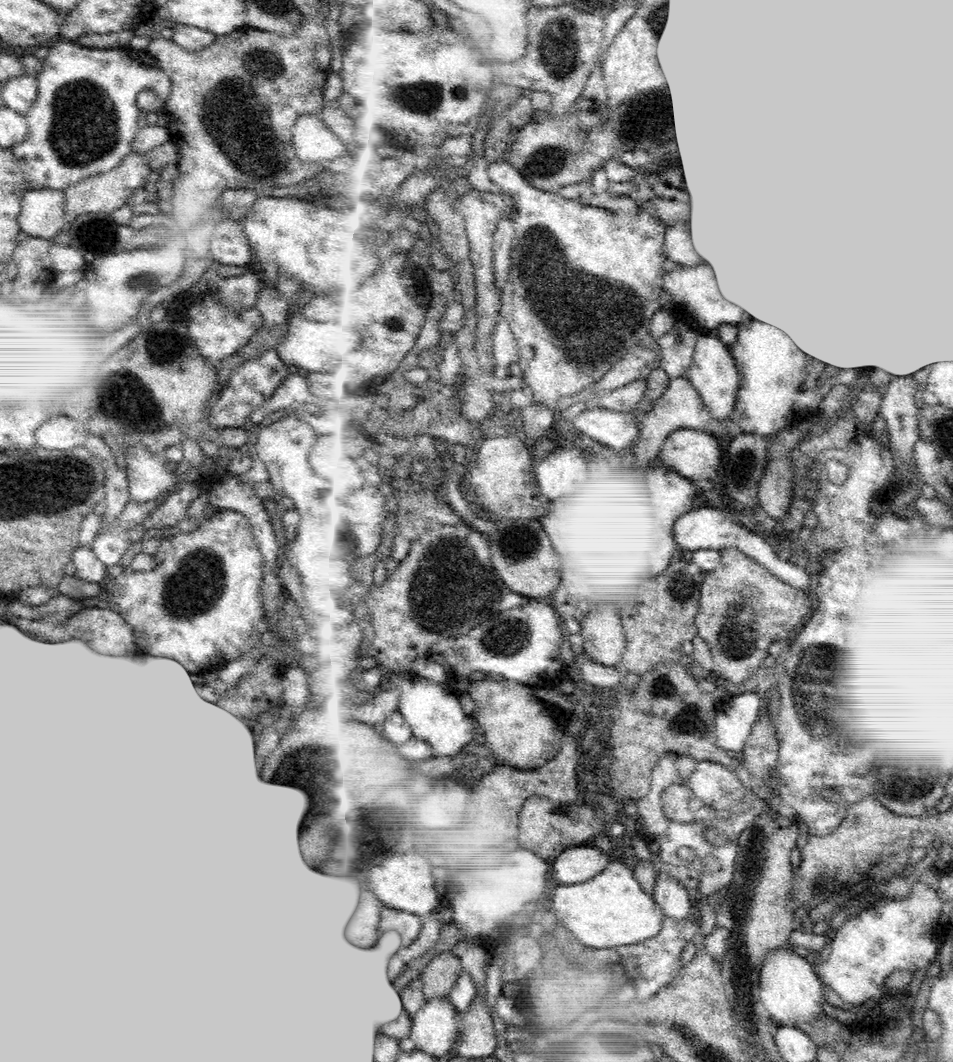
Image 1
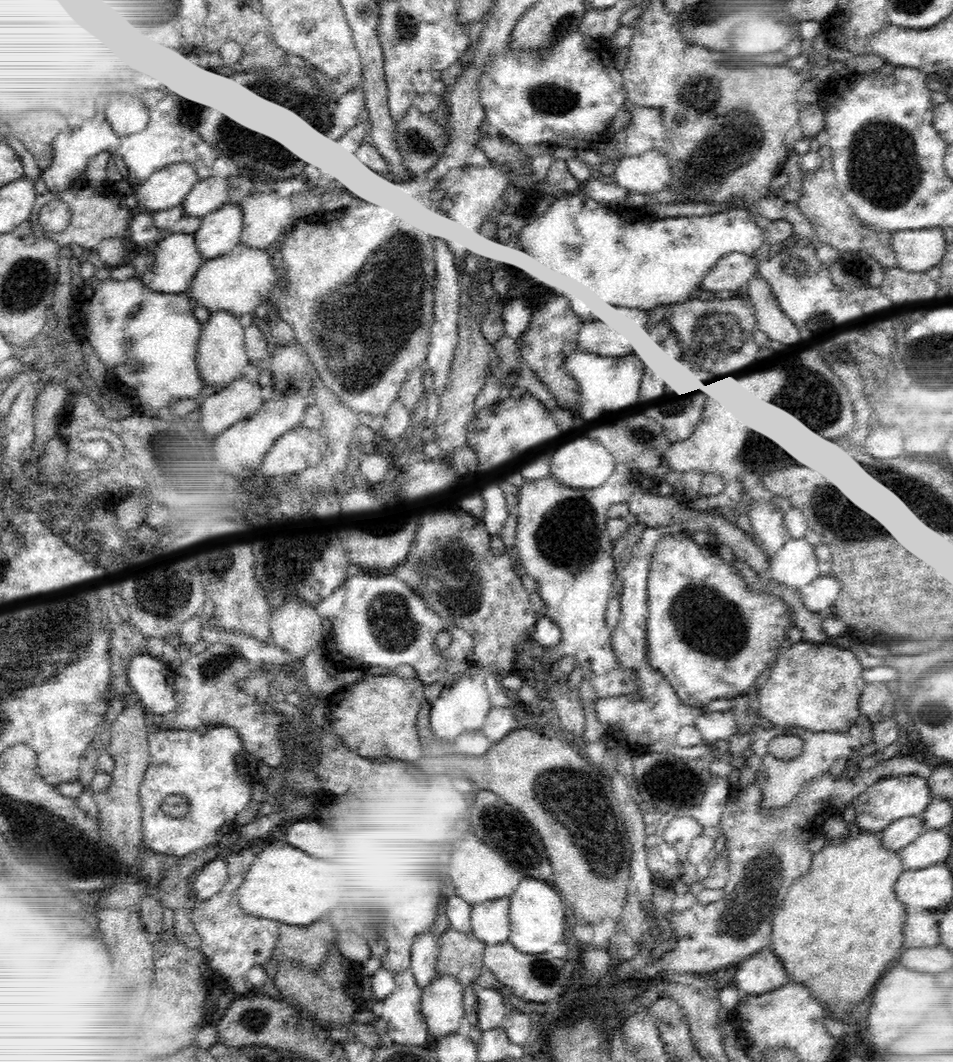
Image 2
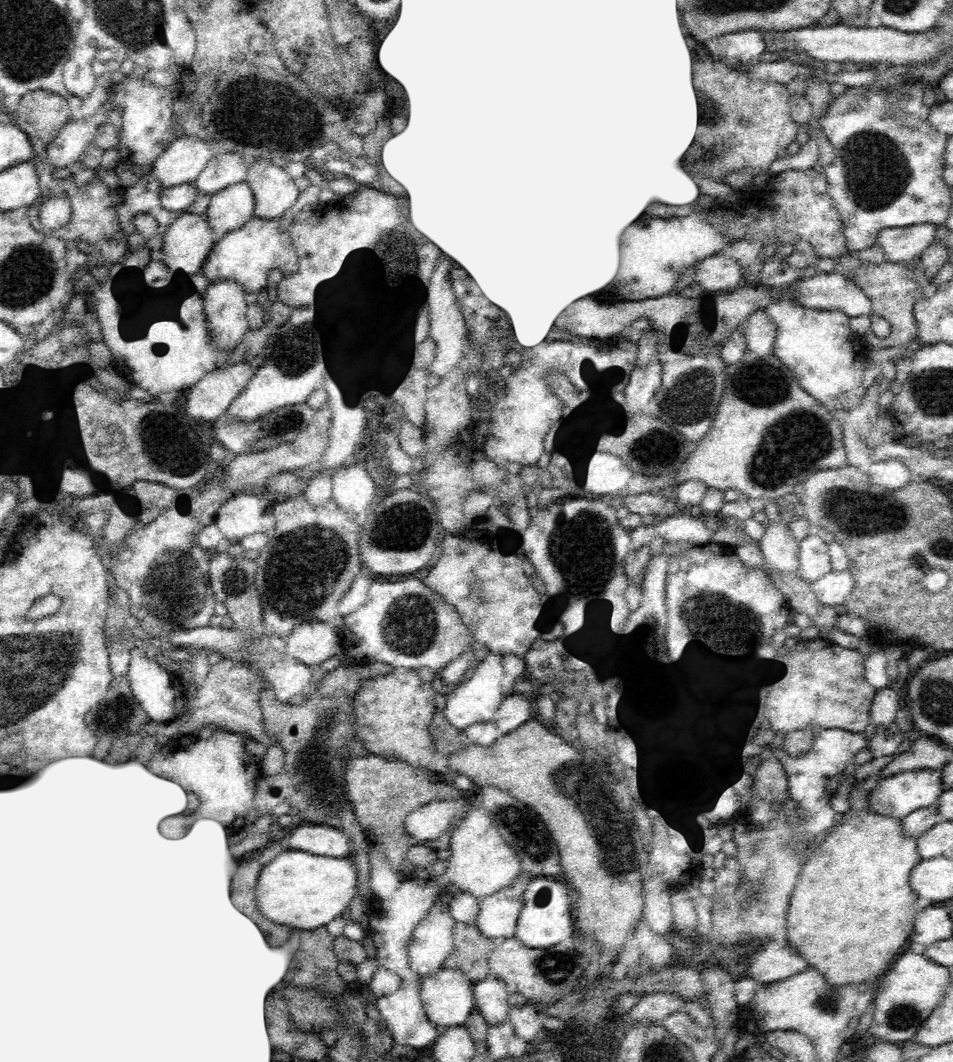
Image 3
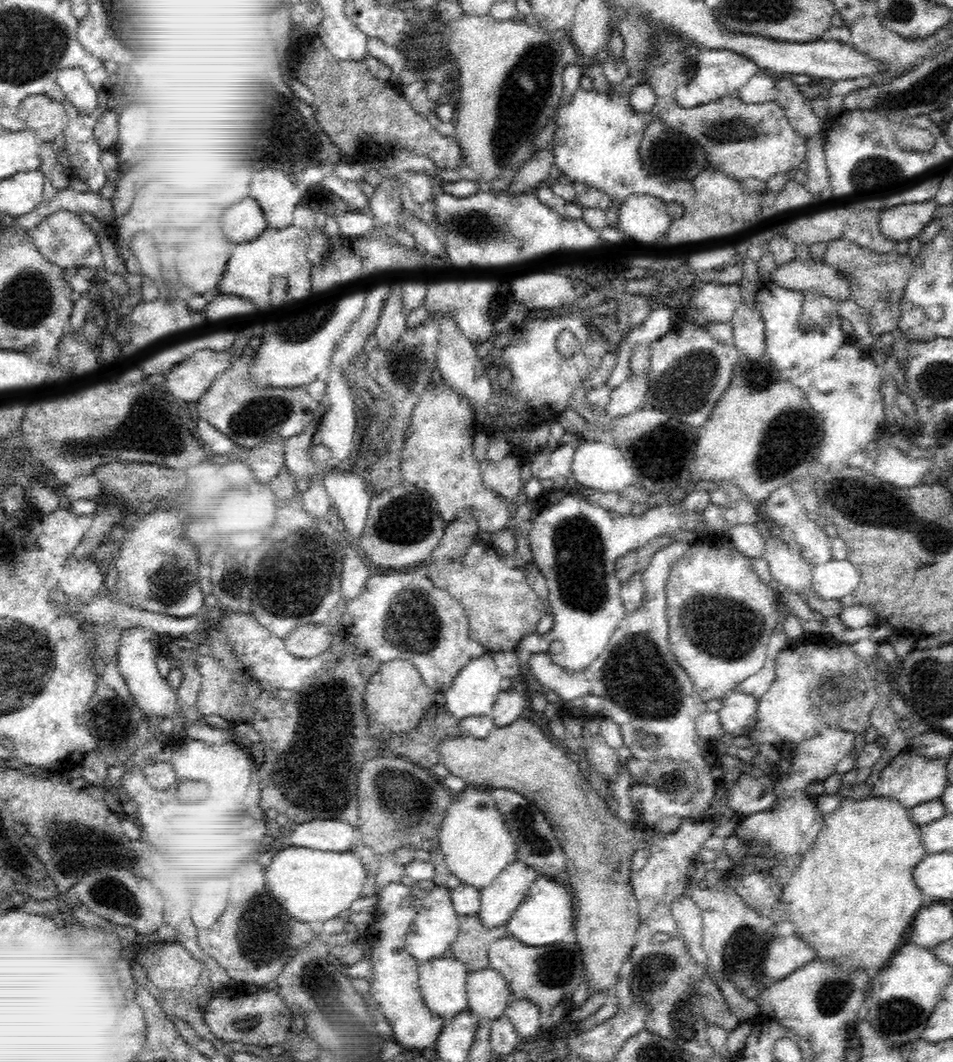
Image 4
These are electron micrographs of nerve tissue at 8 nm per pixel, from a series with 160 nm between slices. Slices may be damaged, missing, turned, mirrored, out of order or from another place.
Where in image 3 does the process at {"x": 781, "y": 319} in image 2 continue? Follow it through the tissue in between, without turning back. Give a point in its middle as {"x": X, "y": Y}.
{"x": 760, "y": 334}

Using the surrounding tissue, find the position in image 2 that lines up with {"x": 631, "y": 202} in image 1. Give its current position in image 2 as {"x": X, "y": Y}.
{"x": 311, "y": 195}

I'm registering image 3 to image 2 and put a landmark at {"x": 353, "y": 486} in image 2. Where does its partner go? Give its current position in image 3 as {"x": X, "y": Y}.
{"x": 351, "y": 446}

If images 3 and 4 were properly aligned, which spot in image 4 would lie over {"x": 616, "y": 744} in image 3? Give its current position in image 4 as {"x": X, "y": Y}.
{"x": 615, "y": 740}

